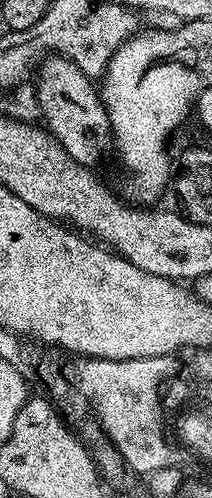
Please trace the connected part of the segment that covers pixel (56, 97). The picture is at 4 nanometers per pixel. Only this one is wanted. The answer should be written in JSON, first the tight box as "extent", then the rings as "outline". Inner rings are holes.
{"extent":[34,55,113,167],"outline":[[[62,55],[48,56],[38,66],[37,72],[39,72],[39,77],[37,73],[37,80],[34,82],[34,87],[37,98],[37,109],[41,114],[41,121],[42,117],[44,121],[42,121],[42,124],[45,126],[47,132],[54,137],[55,141],[61,143],[63,150],[73,159],[77,159],[77,163],[88,167],[95,167],[95,164],[106,153],[109,153],[113,145],[107,108],[103,105],[103,99],[96,82],[92,78],[86,77],[81,71],[81,67],[77,67],[77,63],[73,63],[68,57]]]}

